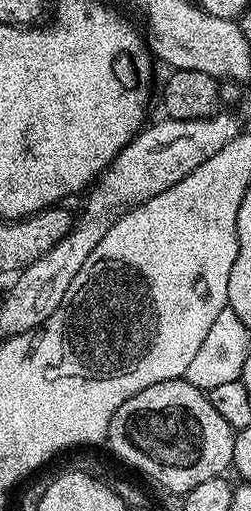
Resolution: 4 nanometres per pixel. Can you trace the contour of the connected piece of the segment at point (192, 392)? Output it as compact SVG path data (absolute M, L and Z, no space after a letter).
M178 379L155 383L139 391L139 395L131 395L131 399L127 399L127 403L123 403L123 407L119 407L111 419L107 446L123 464L146 473L163 488L184 495L199 487L199 483L207 483L207 479L222 476L226 472L224 469L228 470L232 466L234 436L235 431L227 419L223 419L223 415L211 407L208 392L187 380Z

